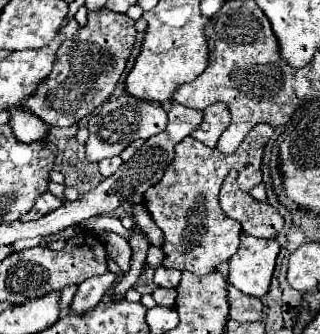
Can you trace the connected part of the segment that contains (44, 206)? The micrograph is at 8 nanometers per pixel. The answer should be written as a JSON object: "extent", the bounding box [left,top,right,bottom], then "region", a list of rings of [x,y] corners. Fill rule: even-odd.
{"extent":[21,192,61,222],"region":[[[43,192],[43,194],[37,198],[37,202],[35,202],[33,210],[31,210],[29,214],[25,214],[25,218],[21,218],[21,220],[23,220],[23,222],[37,220],[37,218],[41,218],[41,216],[49,214],[51,210],[55,210],[57,206],[61,206],[61,200],[59,200],[55,194],[51,194],[51,192]]]}

